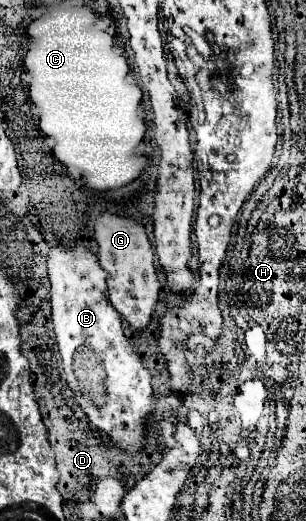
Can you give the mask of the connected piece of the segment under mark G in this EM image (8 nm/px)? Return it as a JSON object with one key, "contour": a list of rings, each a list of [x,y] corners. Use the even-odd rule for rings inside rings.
{"contour":[[[102,212],[94,224],[94,238],[98,242],[98,258],[100,266],[108,274],[108,298],[112,306],[128,320],[128,324],[136,330],[142,330],[150,324],[154,306],[158,302],[160,282],[154,270],[154,252],[152,244],[146,236],[146,228],[142,222],[116,216],[110,212]]]}

